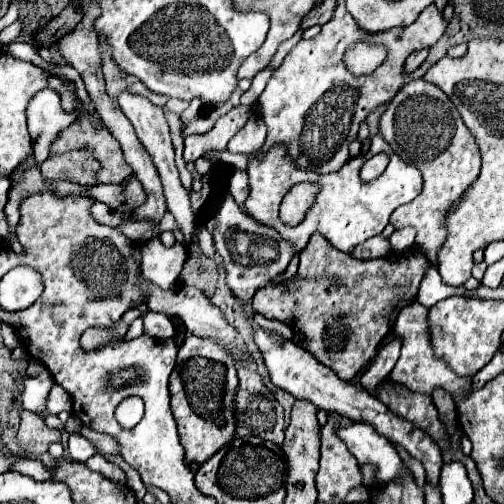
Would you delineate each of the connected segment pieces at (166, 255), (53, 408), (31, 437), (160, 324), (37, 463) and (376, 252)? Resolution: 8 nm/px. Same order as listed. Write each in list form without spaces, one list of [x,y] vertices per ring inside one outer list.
[[[151,238],[143,246],[143,258],[141,258],[141,270],[143,276],[151,282],[155,282],[159,288],[169,290],[177,276],[181,274],[181,268],[187,260],[185,248],[177,242],[175,246],[167,248],[159,244],[159,238]]]
[[[55,384],[47,400],[47,414],[59,414],[59,412],[71,412],[71,398],[59,384]]]
[[[23,412],[17,438],[19,438],[19,446],[29,456],[39,456],[39,454],[47,452],[47,446],[51,442],[61,440],[61,430],[47,428],[39,416],[35,416],[31,412]]]
[[[149,312],[143,316],[145,322],[145,332],[153,338],[173,338],[177,334],[177,328],[173,326],[171,318],[157,314],[157,312]]]
[[[29,458],[17,460],[13,470],[19,474],[25,474],[25,476],[31,476],[35,480],[51,480],[51,476],[53,476],[53,472],[41,460],[29,460]]]
[[[373,236],[369,238],[367,242],[363,242],[361,246],[355,248],[353,252],[353,258],[361,258],[361,260],[371,260],[371,258],[377,258],[377,256],[387,256],[391,252],[391,244],[387,238],[383,236]]]

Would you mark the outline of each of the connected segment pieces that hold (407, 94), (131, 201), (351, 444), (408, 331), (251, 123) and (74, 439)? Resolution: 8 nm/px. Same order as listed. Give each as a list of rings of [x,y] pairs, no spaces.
[[[427,80],[409,82],[397,92],[397,96],[389,102],[387,112],[381,116],[379,132],[395,154],[409,158],[409,162],[423,174],[423,192],[411,204],[399,206],[391,214],[391,224],[395,228],[415,226],[415,242],[427,258],[433,258],[433,264],[437,264],[435,256],[439,254],[439,244],[443,244],[443,236],[447,234],[447,228],[443,228],[443,216],[447,216],[447,208],[451,208],[451,204],[479,176],[481,154],[475,138],[471,138],[471,132],[463,124],[461,114],[447,94]]]
[[[131,178],[129,182],[121,182],[121,188],[125,192],[125,204],[129,204],[131,208],[137,208],[139,204],[145,204],[147,194],[143,192],[143,186],[139,184],[139,180]]]
[[[327,412],[327,418],[333,418],[333,432],[347,444],[349,452],[357,458],[357,462],[377,466],[379,484],[389,484],[403,472],[403,462],[389,440],[383,440],[371,424],[349,422],[341,424],[341,416],[337,412]]]
[[[415,301],[401,310],[394,324],[394,332],[401,336],[401,351],[397,364],[390,374],[390,378],[399,384],[405,384],[413,392],[425,392],[432,396],[436,389],[447,390],[451,396],[457,396],[461,390],[469,388],[469,378],[457,376],[442,360],[439,360],[433,352],[431,340],[429,340],[429,324],[427,323],[429,309]]]
[[[253,117],[230,139],[226,149],[233,154],[255,154],[265,142],[266,135],[267,127],[262,119]]]
[[[75,433],[69,434],[67,448],[69,448],[69,456],[71,456],[75,462],[84,463],[96,454],[94,445],[85,437]]]

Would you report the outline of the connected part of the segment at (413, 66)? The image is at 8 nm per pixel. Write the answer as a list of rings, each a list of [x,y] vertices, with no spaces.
[[[419,50],[419,52],[413,52],[409,58],[407,58],[407,62],[405,62],[405,68],[407,68],[407,72],[413,72],[413,70],[417,70],[423,62],[425,62],[425,58],[427,58],[427,50]]]

